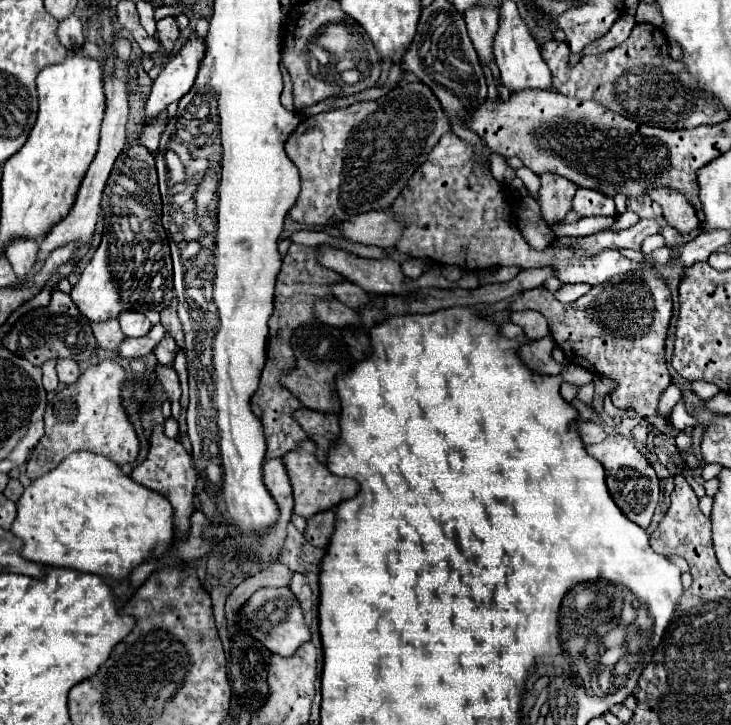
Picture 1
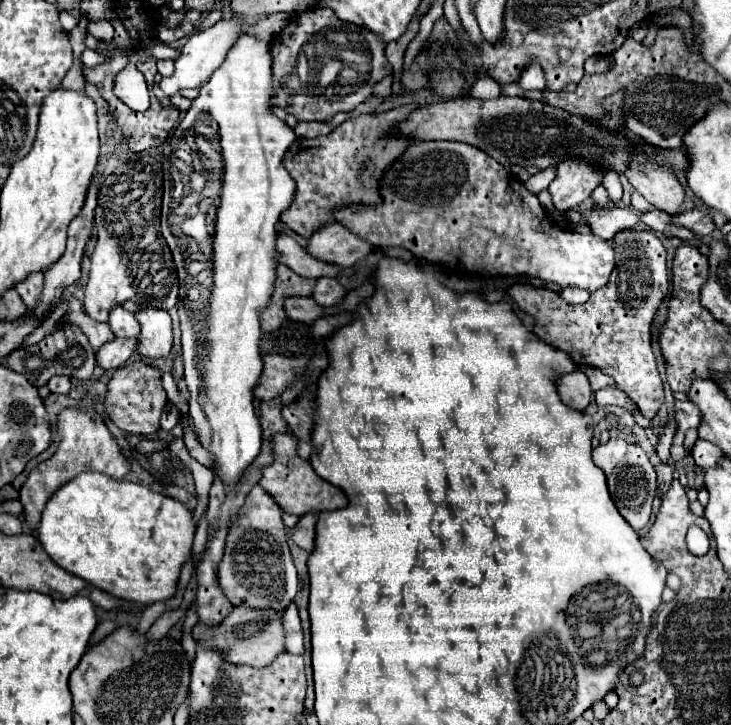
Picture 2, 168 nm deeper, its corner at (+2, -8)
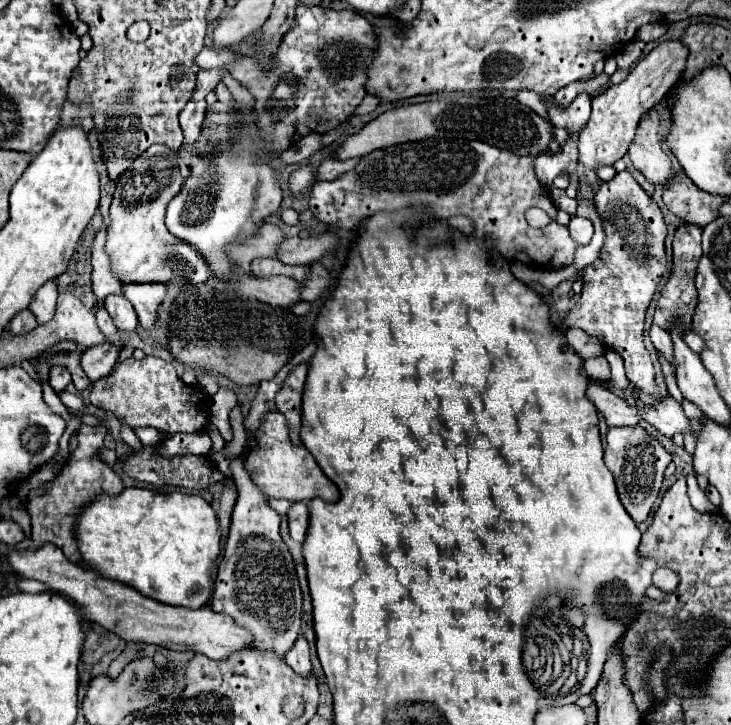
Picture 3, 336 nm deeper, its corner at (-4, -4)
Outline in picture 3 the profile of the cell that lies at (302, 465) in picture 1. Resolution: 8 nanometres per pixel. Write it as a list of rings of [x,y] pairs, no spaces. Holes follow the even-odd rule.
[[[273,412],[265,416],[259,430],[259,448],[251,450],[245,458],[245,470],[249,472],[251,480],[269,496],[269,498],[283,498],[293,502],[311,502],[313,498],[321,498],[325,502],[337,502],[341,498],[339,488],[321,472],[315,458],[305,446],[293,446],[289,440],[289,426],[281,412]]]

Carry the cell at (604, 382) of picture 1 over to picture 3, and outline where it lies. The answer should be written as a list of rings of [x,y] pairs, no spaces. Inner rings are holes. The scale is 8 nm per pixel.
[[[603,356],[585,360],[585,372],[595,382],[607,382],[609,380],[609,364]]]

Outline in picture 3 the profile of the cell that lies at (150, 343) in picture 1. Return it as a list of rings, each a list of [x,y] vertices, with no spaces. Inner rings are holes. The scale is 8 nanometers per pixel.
[[[103,342],[99,346],[91,346],[81,356],[81,368],[95,382],[103,376],[109,376],[109,372],[113,370],[113,366],[119,360],[119,354],[121,354],[121,348],[117,348],[109,342]]]

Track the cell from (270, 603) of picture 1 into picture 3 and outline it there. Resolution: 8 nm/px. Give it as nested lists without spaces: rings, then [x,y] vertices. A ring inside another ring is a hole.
[[[47,542],[41,548],[13,550],[7,554],[7,562],[21,578],[39,580],[51,590],[61,592],[69,596],[73,602],[81,604],[81,608],[87,614],[87,620],[101,624],[105,630],[115,632],[127,642],[155,644],[173,650],[191,650],[197,654],[205,654],[213,660],[225,660],[235,652],[253,648],[253,634],[247,628],[235,624],[231,616],[217,614],[207,606],[191,610],[191,608],[161,604],[153,598],[139,594],[131,586],[103,578],[97,572],[67,560],[65,554],[55,544]]]

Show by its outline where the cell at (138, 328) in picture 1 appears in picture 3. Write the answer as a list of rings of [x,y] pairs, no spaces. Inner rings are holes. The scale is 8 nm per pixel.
[[[107,296],[105,308],[119,330],[131,332],[137,328],[137,314],[133,312],[133,306],[129,304],[129,300],[125,300],[125,296]]]

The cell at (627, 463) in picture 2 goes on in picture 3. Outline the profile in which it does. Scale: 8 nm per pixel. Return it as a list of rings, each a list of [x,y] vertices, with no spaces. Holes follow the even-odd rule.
[[[641,426],[631,428],[609,428],[607,432],[607,448],[605,448],[605,464],[615,476],[617,492],[621,504],[629,512],[629,516],[639,524],[645,522],[653,502],[659,496],[659,488],[663,482],[663,472],[671,462],[671,454],[659,444],[659,440],[651,438],[647,430]]]

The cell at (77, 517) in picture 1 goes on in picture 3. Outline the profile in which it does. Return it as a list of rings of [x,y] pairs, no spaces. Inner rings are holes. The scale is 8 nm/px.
[[[231,482],[221,484],[217,514],[209,502],[195,494],[159,494],[155,490],[135,486],[123,488],[123,492],[117,496],[101,492],[91,502],[81,506],[73,536],[83,564],[89,570],[133,586],[143,596],[149,596],[163,604],[201,608],[203,604],[207,604],[213,590],[211,580],[215,582],[217,566],[223,558],[235,500],[237,492]]]

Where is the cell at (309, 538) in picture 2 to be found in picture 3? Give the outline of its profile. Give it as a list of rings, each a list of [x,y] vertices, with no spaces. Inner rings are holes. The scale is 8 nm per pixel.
[[[303,502],[293,504],[287,518],[289,518],[291,538],[297,542],[303,542],[307,538],[307,530],[309,530],[309,508],[307,508],[307,504],[303,504]]]

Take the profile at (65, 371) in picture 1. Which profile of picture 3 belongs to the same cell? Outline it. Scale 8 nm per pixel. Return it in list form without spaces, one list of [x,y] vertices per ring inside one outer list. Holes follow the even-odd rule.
[[[51,368],[49,372],[49,384],[53,390],[63,392],[71,384],[71,374],[65,368]]]

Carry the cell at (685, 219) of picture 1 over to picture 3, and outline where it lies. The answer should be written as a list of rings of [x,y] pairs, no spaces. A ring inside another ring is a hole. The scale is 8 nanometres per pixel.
[[[655,110],[647,112],[641,118],[635,140],[631,142],[627,154],[633,166],[655,186],[663,186],[675,176],[671,156],[663,150],[663,136],[659,134],[659,116]]]

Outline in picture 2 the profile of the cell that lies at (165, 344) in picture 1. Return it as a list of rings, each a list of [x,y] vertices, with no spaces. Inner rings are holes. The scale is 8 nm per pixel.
[[[141,306],[135,314],[141,332],[137,336],[137,354],[143,358],[165,358],[171,350],[171,316],[161,308]]]

